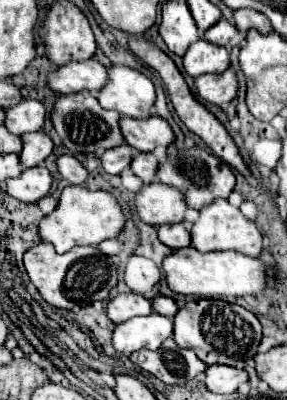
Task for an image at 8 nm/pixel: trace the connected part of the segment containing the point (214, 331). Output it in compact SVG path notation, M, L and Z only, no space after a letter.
M198 299L188 301L182 309L178 309L174 317L172 337L178 347L192 349L206 365L222 363L232 367L244 367L244 361L256 355L258 343L262 339L262 327L256 315L240 305L232 305L218 299Z

